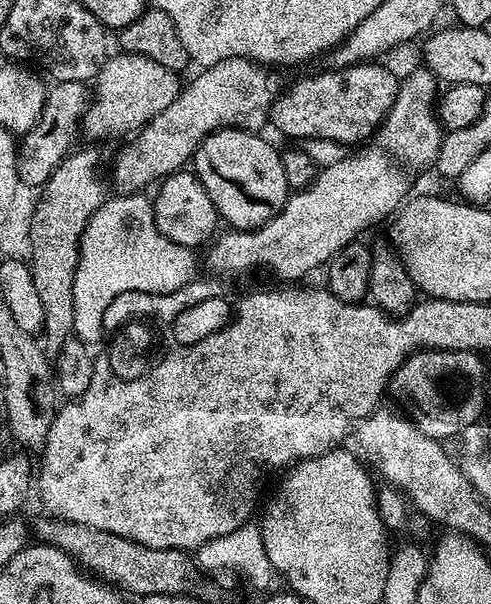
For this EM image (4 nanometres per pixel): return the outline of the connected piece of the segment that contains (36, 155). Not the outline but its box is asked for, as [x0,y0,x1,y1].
[16,82,88,187]

